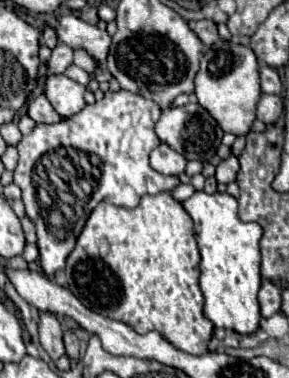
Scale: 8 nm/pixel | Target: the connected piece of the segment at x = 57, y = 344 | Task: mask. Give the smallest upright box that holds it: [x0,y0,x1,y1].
[38,314,64,360]

